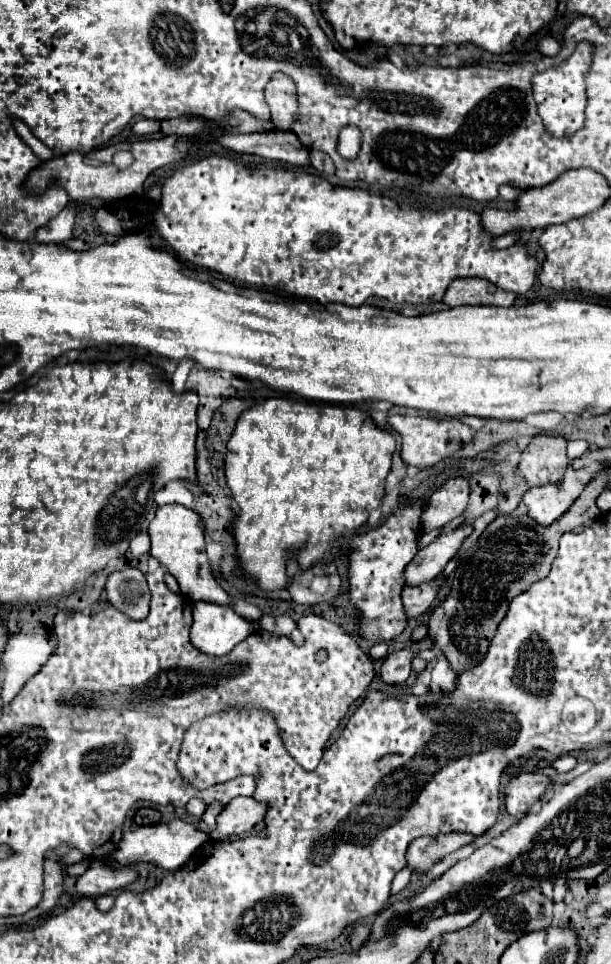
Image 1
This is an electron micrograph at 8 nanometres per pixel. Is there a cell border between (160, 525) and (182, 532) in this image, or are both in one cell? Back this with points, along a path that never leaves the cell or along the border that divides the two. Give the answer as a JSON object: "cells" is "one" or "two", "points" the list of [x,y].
{"cells":"one","points":[[171,526]]}

